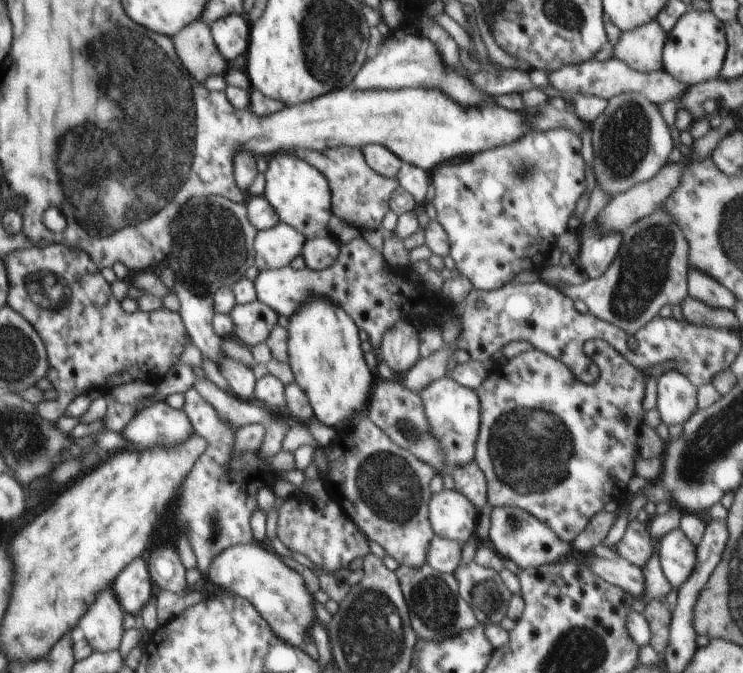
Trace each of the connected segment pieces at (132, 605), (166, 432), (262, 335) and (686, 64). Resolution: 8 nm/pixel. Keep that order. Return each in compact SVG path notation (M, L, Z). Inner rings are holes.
M138 557L121 572L120 577L112 584L112 591L125 613L140 615L142 606L152 596L150 574L146 570L146 562Z
M158 401L132 414L131 421L121 432L130 441L131 448L170 448L185 443L195 434L195 428L184 409L174 409L166 401Z
M258 300L238 305L229 312L234 323L234 334L248 348L265 343L278 324L277 312Z
M690 10L684 13L674 28L667 33L663 48L663 68L688 86L716 78L727 53L725 23L711 10Z

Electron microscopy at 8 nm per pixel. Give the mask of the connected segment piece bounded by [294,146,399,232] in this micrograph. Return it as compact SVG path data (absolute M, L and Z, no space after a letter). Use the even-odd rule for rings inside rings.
M337 147L326 151L299 149L294 152L297 158L314 166L328 182L331 191L331 211L364 232L381 228L383 218L389 211L391 197L396 197L399 183L377 174L366 163L360 148Z

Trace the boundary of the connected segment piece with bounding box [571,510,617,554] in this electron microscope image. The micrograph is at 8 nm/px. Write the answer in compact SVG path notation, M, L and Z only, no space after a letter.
M602 510L595 515L588 527L571 543L572 548L580 553L590 554L593 548L603 545L609 531L612 529L617 518L617 512L606 512Z

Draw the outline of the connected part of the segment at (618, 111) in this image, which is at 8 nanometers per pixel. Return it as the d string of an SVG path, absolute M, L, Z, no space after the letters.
M622 93L608 99L608 105L591 123L593 130L594 169L597 184L606 190L611 198L618 193L632 188L635 184L650 180L662 167L667 164L668 155L672 152L674 142L670 135L670 127L658 105L648 100L640 93Z

